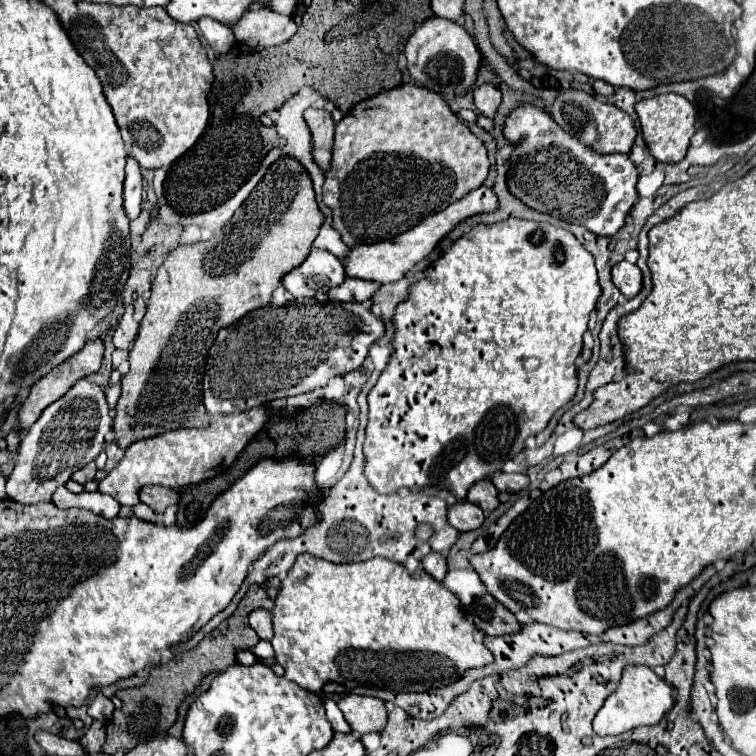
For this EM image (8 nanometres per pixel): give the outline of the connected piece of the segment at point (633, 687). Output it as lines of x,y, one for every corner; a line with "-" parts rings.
628,665
622,673
618,689
604,701
602,709
594,717
594,731
598,735
620,735
640,725
656,725
674,705
672,687
660,679
650,667

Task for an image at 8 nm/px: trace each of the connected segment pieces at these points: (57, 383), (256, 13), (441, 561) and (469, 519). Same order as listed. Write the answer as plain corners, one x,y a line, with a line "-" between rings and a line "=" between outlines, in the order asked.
92,339
86,343
86,347
80,353
64,361
64,365
58,365
56,369
52,369
52,373
48,373
48,377
42,377
40,381
36,381
26,403
18,413
20,427
28,429
32,423
38,421
42,411
50,403
60,399
76,381
98,371
102,363
102,355
104,355
104,341
=
252,9
238,25
232,27
232,31
238,43
246,43
248,47
270,47
288,41
296,31
296,25
288,15
=
428,553
424,559
422,559
422,565
424,569
436,577
438,581
442,581
448,573
448,565
446,565
446,557
442,553
=
458,501
448,507
448,521
460,533
468,533
484,523
484,511
468,501

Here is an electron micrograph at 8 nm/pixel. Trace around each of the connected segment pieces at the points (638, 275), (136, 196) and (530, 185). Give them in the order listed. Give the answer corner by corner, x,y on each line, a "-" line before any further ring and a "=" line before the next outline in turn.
620,261
612,267
612,281
628,299
632,299
642,289
642,271
638,265
=
128,157
128,163
126,163
122,199
124,199
124,211
126,211
128,219
130,221
136,219
140,213
140,203
142,203
142,175
140,175
138,163
132,157
=
520,105
504,127
506,139
516,145
510,157
508,189
528,207
556,219
582,225
596,235
616,235
638,197
638,171
628,155
600,155
568,137
554,119
534,105

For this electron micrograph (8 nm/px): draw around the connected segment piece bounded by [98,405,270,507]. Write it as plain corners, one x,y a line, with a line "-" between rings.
260,405
242,413
214,415
210,425
204,429
176,429
148,437
144,441
136,441
126,449
118,465
98,483
98,491
112,495
120,505
134,507
140,503
138,493
144,485
164,485
172,489
182,489
212,479
236,461
240,451
268,421
270,411
266,405

